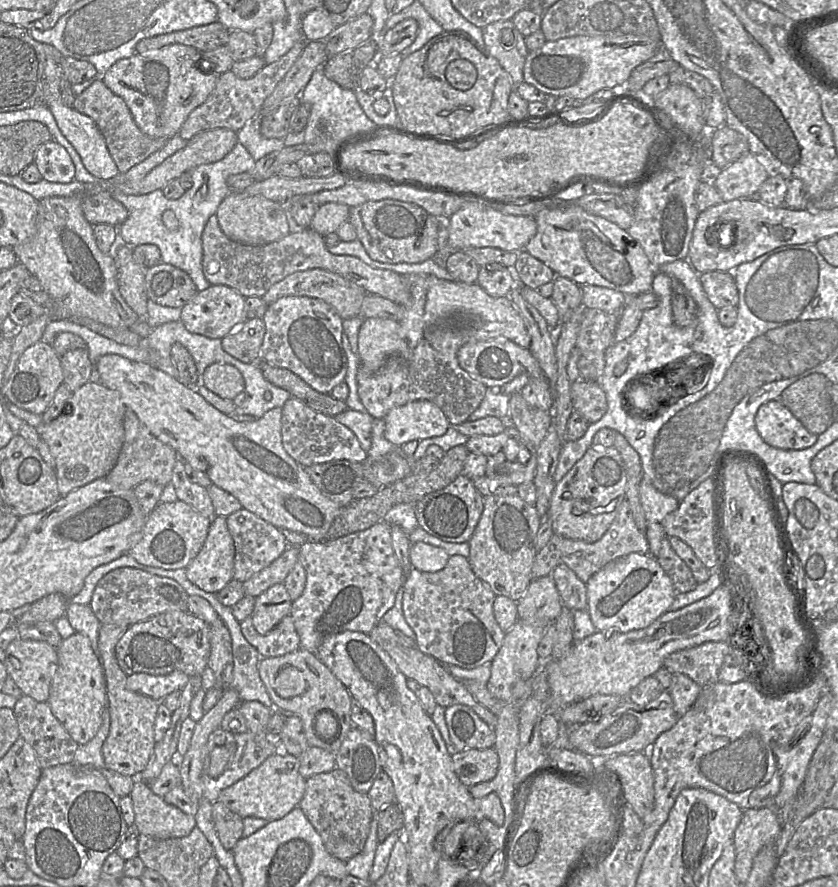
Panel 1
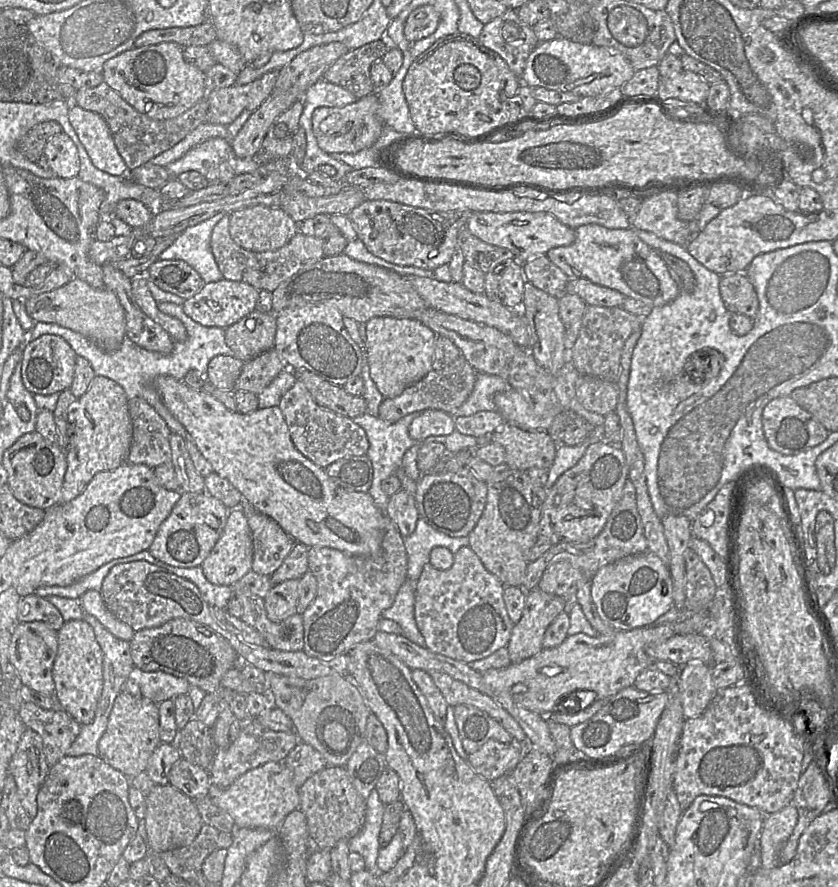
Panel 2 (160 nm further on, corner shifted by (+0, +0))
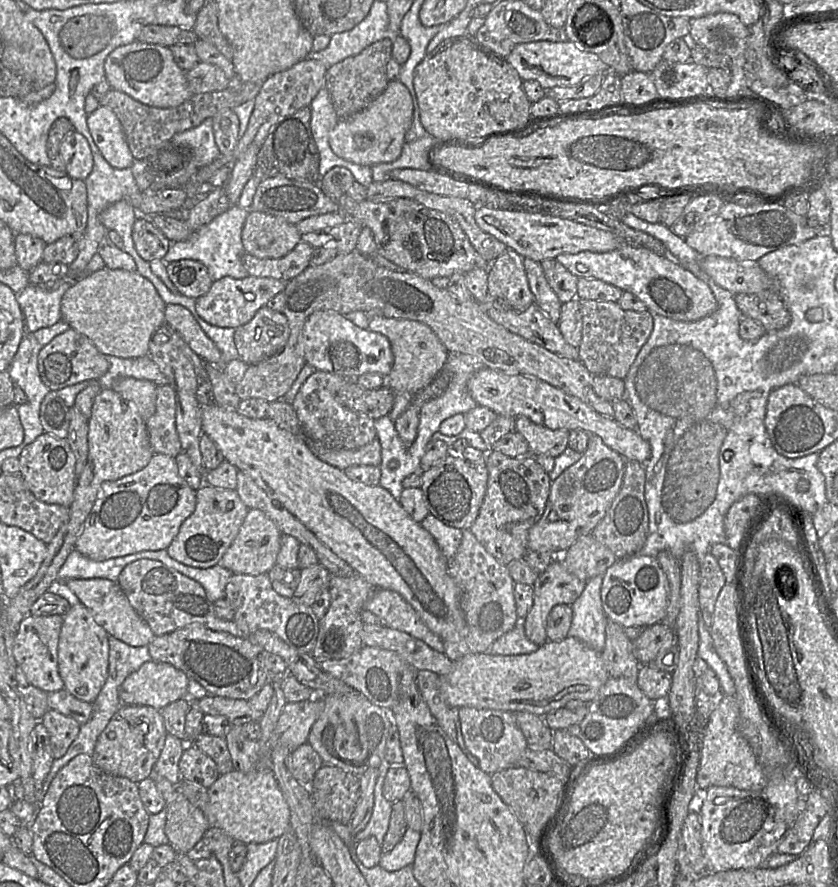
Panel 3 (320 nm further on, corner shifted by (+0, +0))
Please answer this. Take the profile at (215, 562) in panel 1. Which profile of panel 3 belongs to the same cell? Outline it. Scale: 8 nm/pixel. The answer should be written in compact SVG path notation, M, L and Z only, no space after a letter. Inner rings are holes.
M249 509L239 532L220 560L220 566L233 574L258 576L267 574L276 566L276 559L281 547L282 533L262 511Z

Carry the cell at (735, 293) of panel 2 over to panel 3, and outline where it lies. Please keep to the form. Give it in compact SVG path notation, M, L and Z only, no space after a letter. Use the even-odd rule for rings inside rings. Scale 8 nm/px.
M775 290L759 293L734 295L742 316L750 317L760 323L766 332L785 328L791 321L790 312Z

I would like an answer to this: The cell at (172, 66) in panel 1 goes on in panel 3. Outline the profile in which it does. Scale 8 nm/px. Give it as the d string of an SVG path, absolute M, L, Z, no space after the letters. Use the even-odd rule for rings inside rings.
M137 40L116 48L104 62L105 78L112 89L124 92L133 99L158 108L176 107L192 96L183 71L176 64L169 47L141 43Z

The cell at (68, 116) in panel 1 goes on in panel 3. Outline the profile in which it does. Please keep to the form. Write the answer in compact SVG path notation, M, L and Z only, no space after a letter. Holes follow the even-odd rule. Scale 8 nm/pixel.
M99 106L87 116L87 125L101 154L113 168L131 168L135 159L122 125L110 108Z

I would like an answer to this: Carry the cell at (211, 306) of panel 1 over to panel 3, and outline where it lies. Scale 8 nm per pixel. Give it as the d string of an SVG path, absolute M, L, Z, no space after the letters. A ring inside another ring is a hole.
M247 276L242 279L223 277L213 281L209 291L195 301L198 315L211 325L237 328L249 322L256 312L275 295L284 291L287 281L272 277Z

